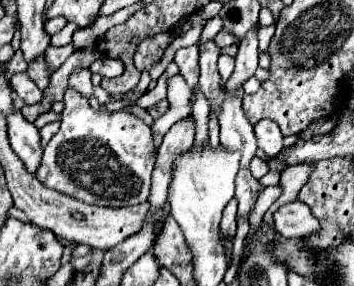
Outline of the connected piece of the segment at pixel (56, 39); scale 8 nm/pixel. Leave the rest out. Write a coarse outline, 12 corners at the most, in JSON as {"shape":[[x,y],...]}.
{"shape":[[69,22],[61,32],[51,36],[53,46],[65,46],[77,24]]}

